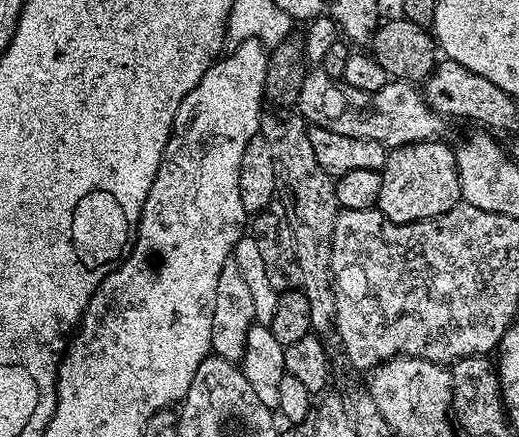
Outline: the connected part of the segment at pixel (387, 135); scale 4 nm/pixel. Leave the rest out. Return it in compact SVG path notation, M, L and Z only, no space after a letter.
M320 69L307 70L296 111L310 127L344 133L344 137L380 141L387 149L438 139L447 123L426 104L425 94L415 84L388 81L384 89L361 91L352 89L352 85L341 79L328 77L328 73Z

